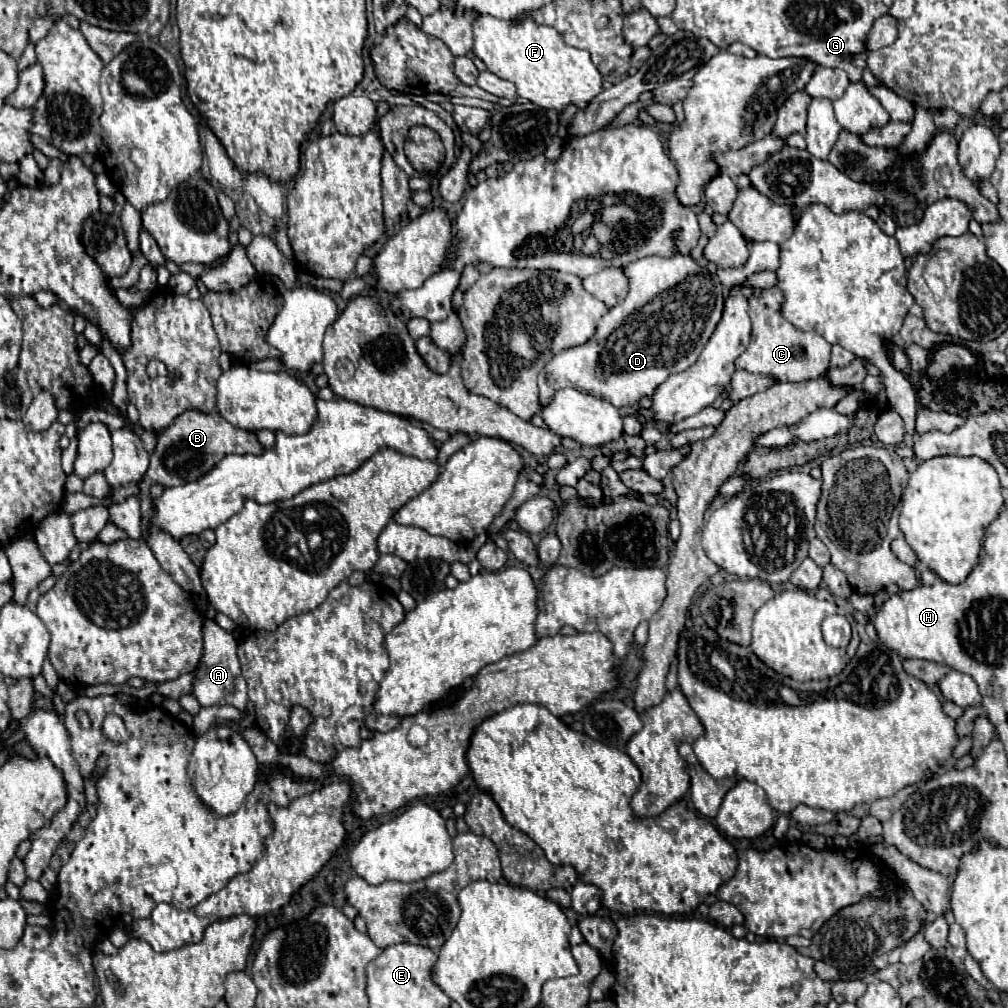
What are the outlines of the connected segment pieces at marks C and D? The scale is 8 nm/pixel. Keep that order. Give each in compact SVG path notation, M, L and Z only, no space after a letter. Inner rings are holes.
M768 288L762 296L750 300L750 316L752 316L752 340L746 352L742 352L736 360L736 368L772 376L776 382L804 382L818 376L824 376L830 368L830 348L820 334L810 332L804 334L802 330L794 328L782 314L778 312L782 304L782 292L778 288Z
M676 250L672 256L646 256L636 262L626 264L624 274L628 278L630 290L628 296L608 310L606 316L600 318L596 334L582 346L562 350L556 354L540 372L538 386L540 386L540 404L548 406L552 396L562 388L578 388L586 390L588 394L602 396L604 400L610 400L614 406L626 406L636 404L642 396L652 396L654 390L674 372L682 372L688 366L696 362L702 348L710 340L716 324L720 322L722 308L724 308L724 296L722 296L722 284L716 280L710 286L710 272L706 268L700 268L692 256L684 256ZM684 306L684 320L676 314Z

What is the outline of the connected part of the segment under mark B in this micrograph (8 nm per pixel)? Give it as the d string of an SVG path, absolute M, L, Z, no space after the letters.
M184 412L178 416L172 426L168 426L160 436L154 454L150 456L150 468L142 478L144 486L162 484L162 486L178 486L198 476L206 474L218 460L228 454L258 454L264 448L258 444L256 436L248 430L240 430L226 422L222 416L202 414L202 412Z

